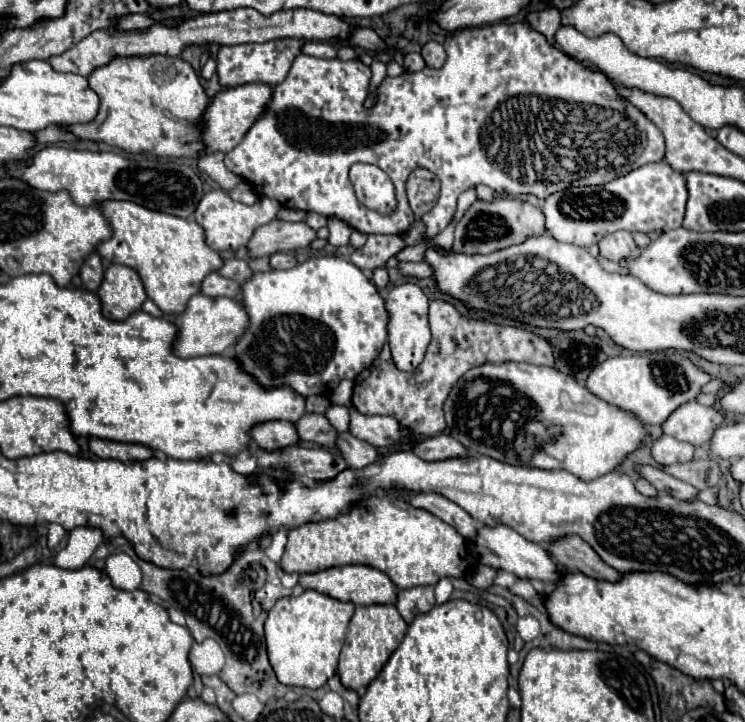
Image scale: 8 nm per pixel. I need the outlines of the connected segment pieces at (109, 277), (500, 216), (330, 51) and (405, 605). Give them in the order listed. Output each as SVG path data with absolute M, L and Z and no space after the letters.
M110 264L108 272L104 272L104 282L98 288L98 298L102 300L106 318L126 320L126 316L140 310L148 294L136 270L122 264Z
M496 198L492 202L476 200L464 218L456 224L456 240L452 246L454 254L490 254L496 250L510 248L514 244L522 244L532 236L548 236L546 230L546 216L540 208L532 206L530 202L510 200L510 198Z
M304 42L302 52L316 58L336 58L336 46L330 42Z
M416 586L410 590L398 590L396 608L408 624L416 618L416 614L424 614L430 608L434 608L434 604L436 604L436 598L434 598L432 586Z

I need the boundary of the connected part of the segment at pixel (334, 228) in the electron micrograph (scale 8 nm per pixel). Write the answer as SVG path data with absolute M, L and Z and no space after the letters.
M330 218L330 220L328 220L328 228L330 228L330 238L328 238L328 242L330 242L332 246L346 246L346 244L350 242L352 228L350 228L344 220Z

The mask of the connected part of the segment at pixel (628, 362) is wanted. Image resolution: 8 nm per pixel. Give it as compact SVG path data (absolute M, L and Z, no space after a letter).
M664 350L608 358L590 372L586 388L608 404L636 414L646 424L664 424L666 418L676 408L680 408L680 404L696 400L702 394L702 386L710 380L712 376L698 368L686 356L672 350Z

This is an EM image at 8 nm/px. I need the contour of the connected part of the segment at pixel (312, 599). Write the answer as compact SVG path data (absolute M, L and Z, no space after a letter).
M306 590L300 596L280 598L264 624L268 656L278 682L284 686L322 688L338 668L340 648L344 644L352 614L352 602L340 602L316 590Z

